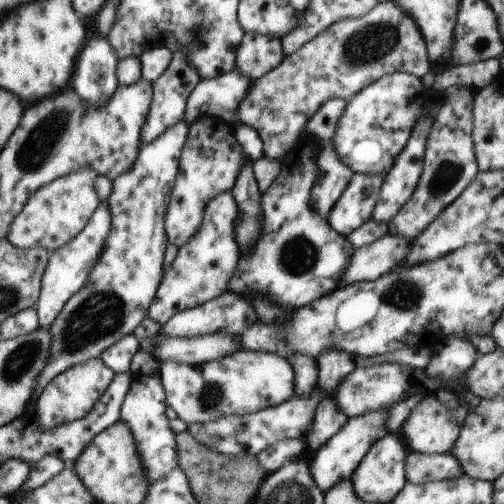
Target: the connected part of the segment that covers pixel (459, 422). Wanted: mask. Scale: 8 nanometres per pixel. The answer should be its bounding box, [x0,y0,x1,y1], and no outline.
[401,391,468,455]

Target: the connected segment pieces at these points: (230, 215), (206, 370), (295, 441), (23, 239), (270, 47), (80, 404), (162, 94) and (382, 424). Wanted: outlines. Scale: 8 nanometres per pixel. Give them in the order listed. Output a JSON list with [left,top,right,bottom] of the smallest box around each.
[[148,191,238,326],[159,350,295,425],[255,438,307,473],[8,168,100,251],[236,33,285,80],[33,358,115,430],[140,50,202,145],[310,409,388,494]]

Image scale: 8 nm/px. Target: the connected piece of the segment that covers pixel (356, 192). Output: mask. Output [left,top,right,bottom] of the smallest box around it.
[327,173,383,237]

